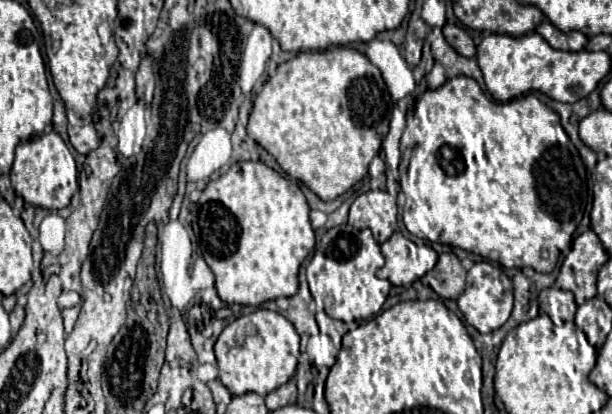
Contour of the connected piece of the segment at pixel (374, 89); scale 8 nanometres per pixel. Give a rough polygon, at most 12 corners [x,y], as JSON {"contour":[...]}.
{"contour":[[345,46],[299,52],[247,134],[321,200],[389,132],[381,72]]}

